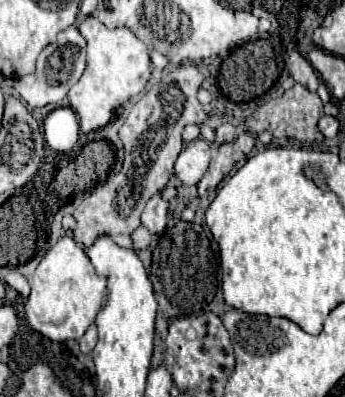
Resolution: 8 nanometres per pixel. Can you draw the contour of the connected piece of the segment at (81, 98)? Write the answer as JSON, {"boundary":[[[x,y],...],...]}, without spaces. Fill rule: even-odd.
{"boundary":[[[89,16],[81,20],[79,32],[87,40],[87,68],[81,80],[69,90],[69,102],[79,116],[81,132],[89,134],[107,126],[113,110],[147,86],[151,62],[147,46],[127,28],[109,30],[95,16]]]}

